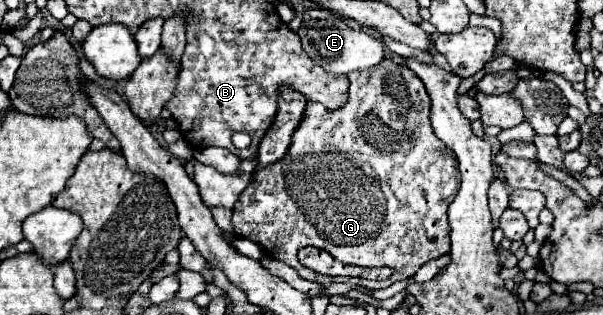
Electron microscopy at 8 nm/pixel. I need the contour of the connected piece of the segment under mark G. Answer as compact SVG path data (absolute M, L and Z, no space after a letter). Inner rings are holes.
M384 60L370 70L348 74L348 78L350 78L350 92L348 92L348 102L342 108L326 110L324 106L318 106L314 102L306 104L306 118L302 118L302 126L298 126L298 130L294 132L294 142L290 146L290 150L286 152L286 158L282 158L282 162L276 162L276 166L266 166L266 170L258 168L258 174L254 174L254 182L250 182L250 186L242 192L238 206L234 206L232 224L234 224L238 236L260 244L264 248L264 252L268 252L272 258L278 258L278 260L286 262L288 266L296 268L296 272L306 280L318 280L320 276L314 274L314 270L310 270L298 262L298 250L304 246L324 248L326 252L330 252L336 260L340 260L344 264L394 268L394 278L386 278L382 282L362 284L370 290L376 290L376 288L386 288L386 286L390 286L402 278L414 276L418 272L418 268L424 266L428 260L450 252L450 226L448 226L448 214L446 212L448 212L450 200L458 192L458 166L456 166L454 152L446 150L446 146L442 146L442 142L438 142L436 134L432 132L428 92L424 88L422 80L410 68L396 64L392 60Z

